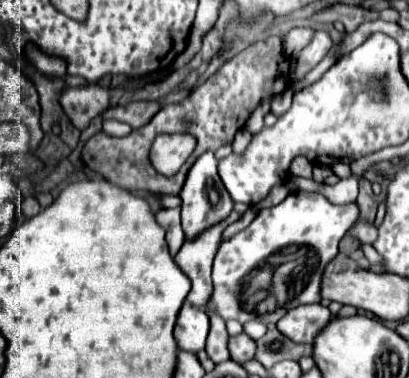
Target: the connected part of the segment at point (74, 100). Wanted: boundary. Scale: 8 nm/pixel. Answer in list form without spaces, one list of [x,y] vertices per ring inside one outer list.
[[[97,83],[87,87],[67,87],[59,101],[72,124],[77,129],[85,129],[95,115],[111,105],[111,91]]]

